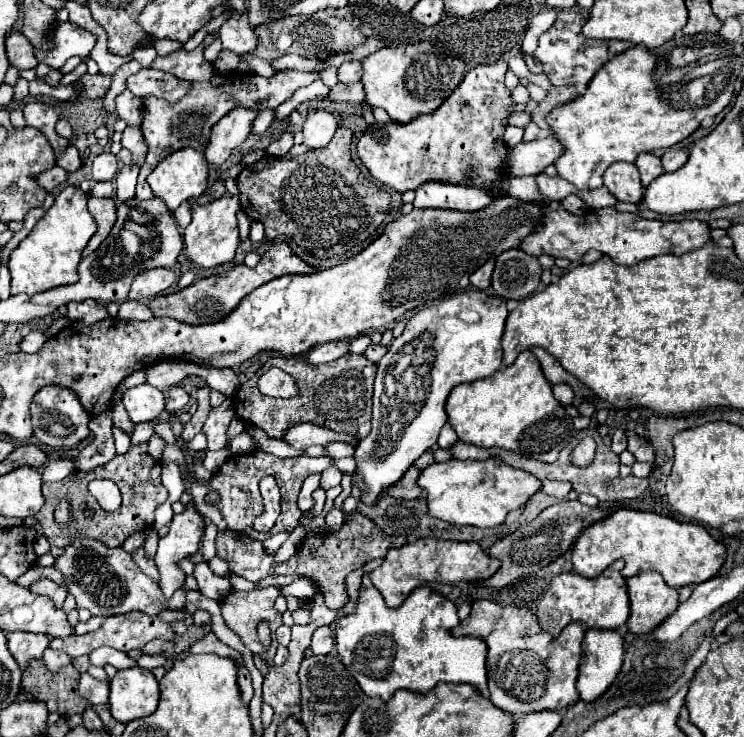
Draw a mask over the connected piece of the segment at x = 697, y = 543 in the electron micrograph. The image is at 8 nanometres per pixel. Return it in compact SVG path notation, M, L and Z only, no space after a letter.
M618 509L610 517L588 525L572 545L572 565L582 577L596 577L616 559L626 561L624 577L638 571L656 571L670 587L678 589L712 579L726 559L726 549L702 525L680 523L658 513Z

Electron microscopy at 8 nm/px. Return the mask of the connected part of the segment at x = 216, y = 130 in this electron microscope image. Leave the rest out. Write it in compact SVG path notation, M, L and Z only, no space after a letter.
M234 109L212 127L210 139L204 145L204 159L210 167L218 169L232 151L244 143L254 117L256 113L252 113L252 109Z

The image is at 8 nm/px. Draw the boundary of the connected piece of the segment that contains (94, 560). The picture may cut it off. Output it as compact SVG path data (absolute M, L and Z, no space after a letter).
M74 535L70 545L64 547L64 553L56 557L56 563L52 565L58 569L66 583L66 591L74 595L78 607L86 607L92 615L110 617L120 615L128 611L144 611L148 615L156 615L162 609L180 609L184 607L185 593L189 590L198 590L198 585L193 576L187 576L183 587L178 589L172 599L164 599L160 587L154 579L150 579L132 559L132 553L124 551L122 547L108 547L92 537L86 535Z

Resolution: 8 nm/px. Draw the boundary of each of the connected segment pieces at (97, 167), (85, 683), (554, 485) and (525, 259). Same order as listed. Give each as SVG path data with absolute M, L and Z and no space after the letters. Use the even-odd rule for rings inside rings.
M104 151L92 163L92 179L94 181L112 181L118 173L118 159L116 155Z
M82 673L78 693L80 693L82 699L88 701L88 705L96 707L96 705L106 705L108 703L110 689L108 689L108 683L102 683L102 681L90 677L88 673Z
M548 479L542 481L542 491L552 497L558 497L558 499L564 499L570 489L572 489L572 485L568 481L548 481Z
M522 249L504 251L496 259L492 291L508 301L520 301L540 287L542 267L534 255Z

